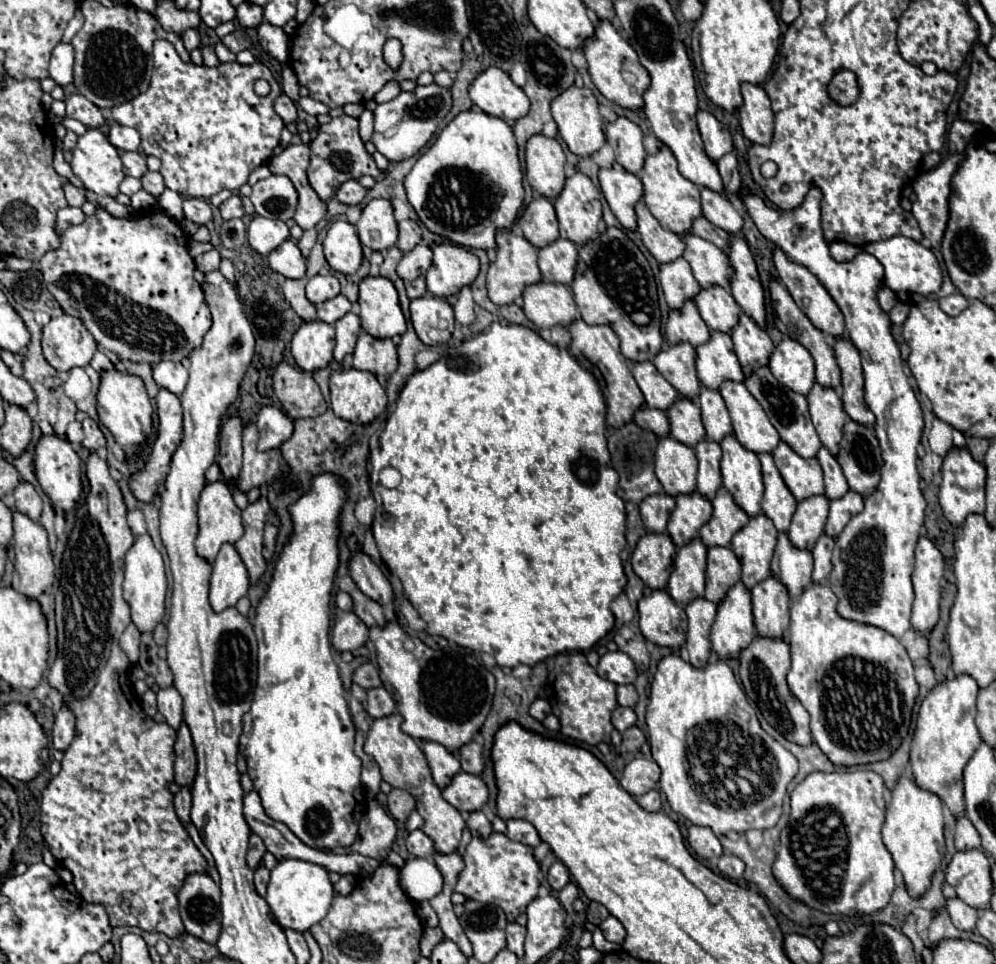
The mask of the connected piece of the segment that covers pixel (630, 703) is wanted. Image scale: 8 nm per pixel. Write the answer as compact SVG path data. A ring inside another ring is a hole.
M631 684L617 686L617 702L619 702L619 706L635 708L635 704L637 704L637 692L635 692L635 688Z

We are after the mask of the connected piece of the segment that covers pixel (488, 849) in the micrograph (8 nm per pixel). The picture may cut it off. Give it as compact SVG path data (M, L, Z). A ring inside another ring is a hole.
M493 832L489 838L473 838L463 854L465 868L459 872L455 892L461 892L469 900L479 900L503 908L507 920L513 922L527 904L537 898L539 888L539 862L533 856L533 848L521 842L509 840L501 832Z

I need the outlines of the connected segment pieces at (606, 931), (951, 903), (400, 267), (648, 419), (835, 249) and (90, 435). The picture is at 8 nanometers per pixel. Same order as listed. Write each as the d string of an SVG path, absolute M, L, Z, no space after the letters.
M609 916L607 920L603 920L599 928L601 928L603 936L605 936L609 942L621 944L621 942L625 940L625 928L623 928L623 924L621 924L617 918L613 918L613 916Z
M947 898L945 910L947 910L947 914L951 916L951 922L953 922L959 930L975 930L977 910L971 908L969 904L965 904L961 898Z
M417 244L411 252L405 252L401 262L397 264L397 274L403 280L415 280L419 276L425 276L425 272L431 266L431 248L427 244Z
M641 406L641 408L635 412L633 420L635 420L635 424L637 424L637 426L643 426L645 430L655 432L657 436L669 434L669 422L667 422L667 414L665 414L663 410Z
M831 242L829 244L829 254L835 262L851 262L859 252L861 252L859 246L853 246L847 242Z
M85 418L83 420L83 430L85 430L85 438L83 438L83 446L91 452L95 452L97 448L103 448L105 446L105 438L103 438L103 432L99 430L97 422L93 422L91 418Z

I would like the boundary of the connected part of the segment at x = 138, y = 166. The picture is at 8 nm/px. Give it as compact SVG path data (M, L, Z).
M125 152L123 154L123 166L125 166L125 174L133 176L133 178L141 178L147 172L145 156L141 156L139 152Z

